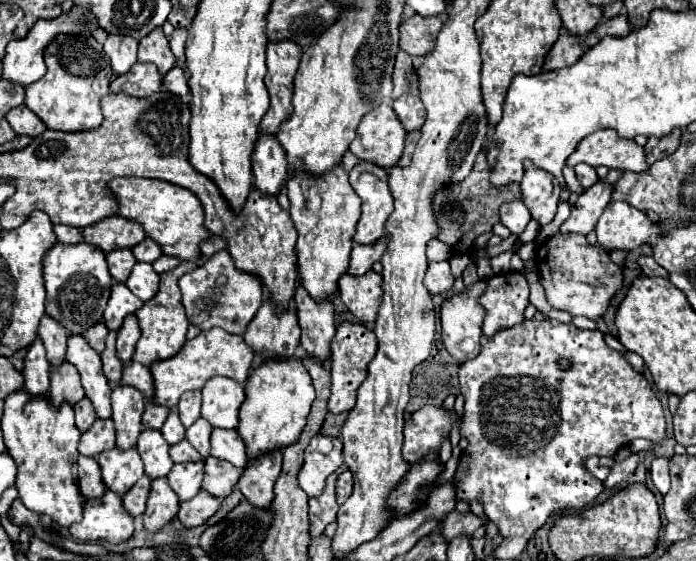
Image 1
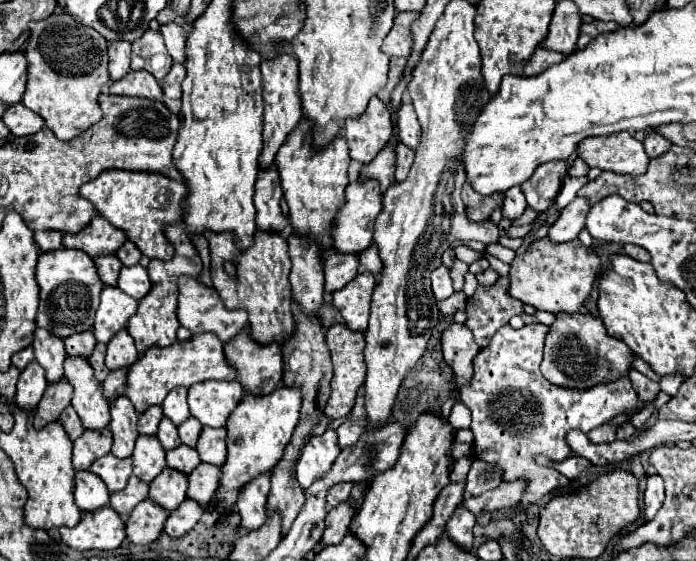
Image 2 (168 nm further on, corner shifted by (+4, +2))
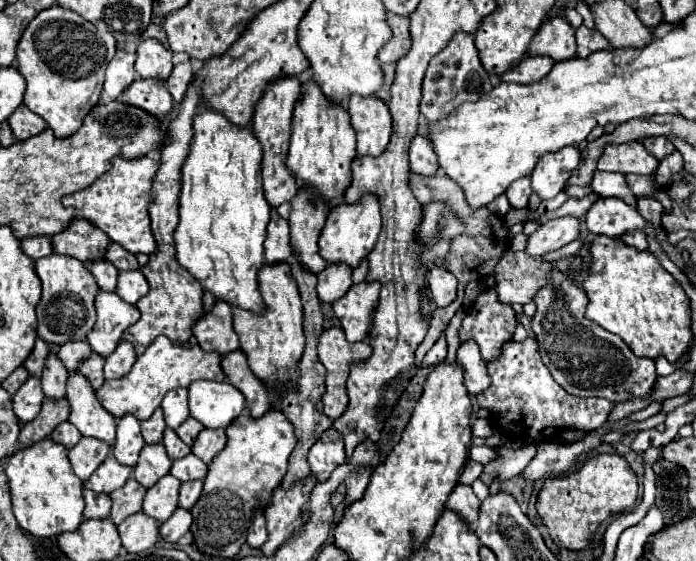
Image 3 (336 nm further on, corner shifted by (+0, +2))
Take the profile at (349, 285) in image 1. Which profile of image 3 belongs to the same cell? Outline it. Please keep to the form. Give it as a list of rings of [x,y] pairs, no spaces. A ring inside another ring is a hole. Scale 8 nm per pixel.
[[[363,281],[353,285],[341,299],[333,303],[333,311],[341,321],[347,341],[369,341],[373,311],[379,301],[379,281]]]

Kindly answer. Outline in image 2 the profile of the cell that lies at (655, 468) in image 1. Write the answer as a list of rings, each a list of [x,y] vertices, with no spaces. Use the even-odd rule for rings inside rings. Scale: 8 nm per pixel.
[[[651,475],[647,477],[647,489],[643,493],[643,519],[651,521],[655,517],[655,513],[659,511],[659,507],[663,505],[665,499],[665,491],[663,491],[663,479],[659,475]]]

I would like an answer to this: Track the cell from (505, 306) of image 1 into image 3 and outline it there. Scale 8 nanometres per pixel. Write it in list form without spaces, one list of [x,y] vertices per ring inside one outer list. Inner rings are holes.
[[[485,289],[463,319],[459,337],[461,341],[477,341],[483,359],[491,361],[499,355],[499,345],[513,337],[515,325],[517,317],[513,307],[501,303],[495,289]]]

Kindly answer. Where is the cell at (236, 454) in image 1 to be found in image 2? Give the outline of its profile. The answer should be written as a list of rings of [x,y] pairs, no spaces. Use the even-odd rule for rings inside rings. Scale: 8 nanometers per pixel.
[[[211,427],[201,429],[195,449],[203,463],[211,463],[217,467],[221,467],[225,463],[225,457],[227,457],[225,435],[227,435],[225,429],[211,429]]]

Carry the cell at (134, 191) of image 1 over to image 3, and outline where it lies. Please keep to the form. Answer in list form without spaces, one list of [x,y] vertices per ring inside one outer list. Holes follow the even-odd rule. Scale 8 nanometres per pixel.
[[[115,157],[109,173],[103,173],[93,185],[79,193],[71,193],[63,197],[65,207],[75,207],[79,217],[89,219],[101,231],[105,231],[115,243],[123,245],[131,253],[151,255],[157,251],[157,243],[151,231],[149,205],[151,205],[151,189],[153,179],[159,171],[159,163],[149,157],[139,157],[133,161]]]

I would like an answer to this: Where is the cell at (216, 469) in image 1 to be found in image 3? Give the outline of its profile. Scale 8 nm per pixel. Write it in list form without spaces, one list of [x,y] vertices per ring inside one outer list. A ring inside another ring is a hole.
[[[193,479],[193,481],[183,483],[181,493],[179,493],[179,507],[191,509],[197,503],[197,499],[201,497],[201,487],[203,487],[201,479]]]

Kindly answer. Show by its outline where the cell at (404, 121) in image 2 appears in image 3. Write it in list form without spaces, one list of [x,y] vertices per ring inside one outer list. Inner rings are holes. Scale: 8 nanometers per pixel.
[[[417,133],[411,141],[409,163],[411,163],[411,171],[415,171],[415,173],[421,173],[421,175],[437,173],[437,155],[431,147],[431,141],[421,133]]]

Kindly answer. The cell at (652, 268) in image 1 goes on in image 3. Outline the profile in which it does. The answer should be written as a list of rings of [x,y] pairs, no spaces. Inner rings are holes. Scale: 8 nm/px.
[[[635,231],[635,235],[623,235],[621,241],[625,245],[631,245],[631,247],[639,249],[639,251],[647,251],[647,247],[649,247],[647,245],[647,237],[645,235],[639,235],[639,231]]]

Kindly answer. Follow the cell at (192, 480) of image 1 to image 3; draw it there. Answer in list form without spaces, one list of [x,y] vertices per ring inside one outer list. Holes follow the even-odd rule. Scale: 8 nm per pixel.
[[[171,473],[161,477],[153,487],[147,489],[145,501],[143,501],[143,511],[149,517],[157,519],[159,523],[167,521],[167,517],[177,509],[179,487],[181,487],[181,481],[175,479]]]

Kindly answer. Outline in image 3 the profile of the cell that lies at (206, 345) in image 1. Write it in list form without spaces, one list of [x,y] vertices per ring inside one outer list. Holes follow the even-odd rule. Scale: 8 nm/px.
[[[159,337],[147,347],[143,355],[137,357],[133,369],[123,379],[105,381],[103,387],[97,391],[97,399],[115,417],[123,417],[123,413],[133,413],[139,421],[143,421],[153,415],[167,391],[189,387],[197,379],[225,381],[225,375],[221,371],[221,355],[215,351],[203,351],[199,345],[185,347],[171,343],[167,337]]]

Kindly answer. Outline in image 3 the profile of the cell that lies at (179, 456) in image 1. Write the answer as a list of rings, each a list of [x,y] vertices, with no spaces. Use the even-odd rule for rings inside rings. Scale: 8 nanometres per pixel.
[[[189,453],[189,455],[181,457],[181,459],[175,459],[169,473],[185,483],[185,481],[191,481],[191,479],[205,479],[207,471],[209,471],[207,465],[197,455]]]

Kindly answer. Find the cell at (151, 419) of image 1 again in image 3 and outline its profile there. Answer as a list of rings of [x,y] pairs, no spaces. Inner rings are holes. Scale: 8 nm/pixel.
[[[157,409],[147,421],[141,421],[141,433],[145,443],[161,443],[163,429],[165,429],[165,419],[161,409]]]

